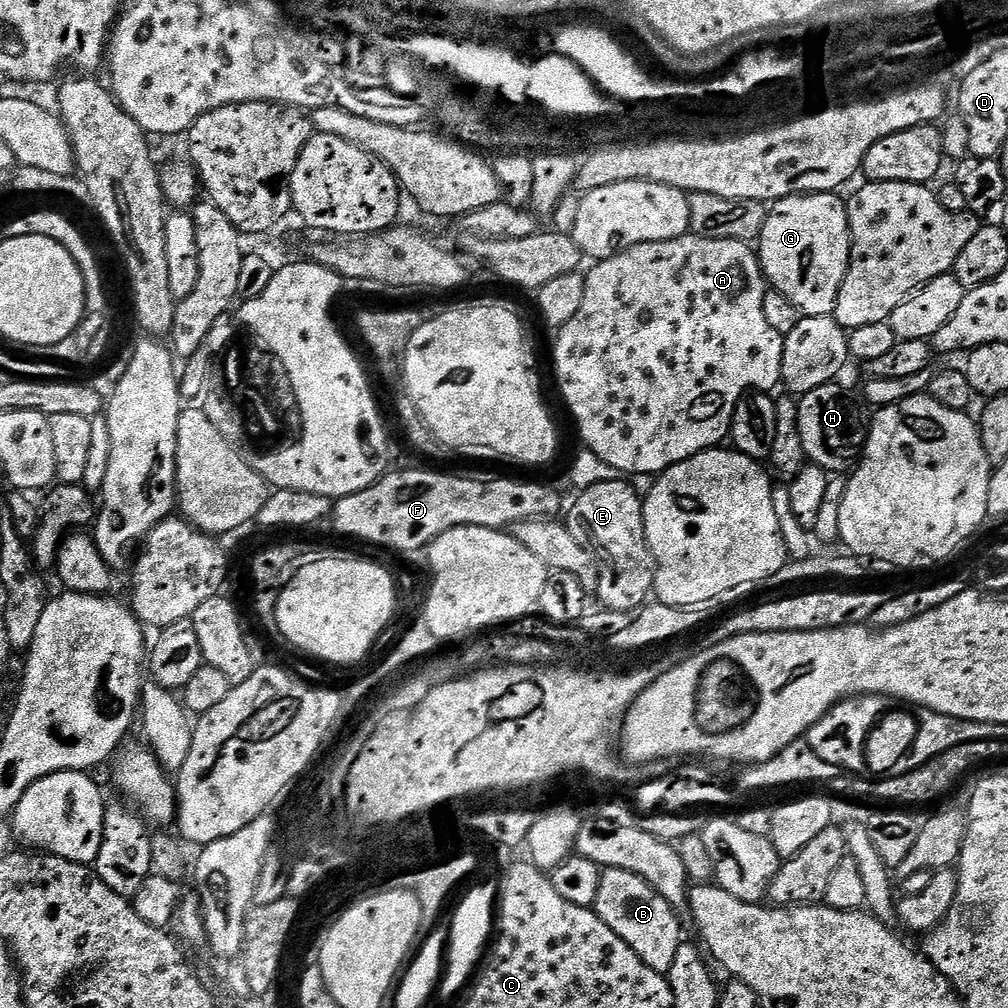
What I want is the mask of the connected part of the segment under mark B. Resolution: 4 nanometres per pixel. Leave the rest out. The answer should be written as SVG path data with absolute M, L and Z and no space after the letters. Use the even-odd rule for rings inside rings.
M603 869L594 911L602 922L606 922L606 926L610 926L610 930L614 930L614 934L618 934L618 938L622 938L622 942L626 942L626 946L630 946L630 950L634 950L634 954L638 954L638 958L642 958L642 962L646 962L646 966L650 966L650 970L667 974L670 966L674 966L674 954L678 954L678 946L682 942L680 920L676 917L679 915L677 909L672 908L670 902L666 902L666 898L654 890L654 886L650 886L650 882L630 870Z

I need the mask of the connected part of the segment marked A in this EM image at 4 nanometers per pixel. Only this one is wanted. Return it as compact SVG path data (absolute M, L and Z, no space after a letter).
M686 235L679 236L673 240L663 240L662 242L642 242L638 246L630 246L626 250L622 250L618 254L614 254L605 260L597 260L591 265L592 269L586 272L584 281L586 282L586 294L582 294L582 306L578 309L578 314L574 314L574 318L570 318L570 322L566 322L555 333L556 345L552 348L552 364L556 367L556 380L560 383L560 396L564 399L566 407L572 411L572 416L576 419L576 428L580 431L580 436L584 439L583 447L589 452L593 452L598 458L602 458L602 462L606 462L606 466L610 466L618 474L625 477L632 477L634 474L646 474L652 476L666 471L670 466L674 466L678 462L682 462L686 458L690 458L699 452L705 452L707 448L715 448L723 445L729 439L732 431L732 415L736 409L736 404L746 394L753 390L765 394L771 393L775 384L781 383L780 375L782 374L782 350L784 349L784 337L778 334L778 330L774 330L770 326L770 322L766 322L764 311L762 311L762 298L766 291L766 281L764 273L760 271L760 257L754 251L751 243L742 240L727 240L726 238L702 238L701 236Z

